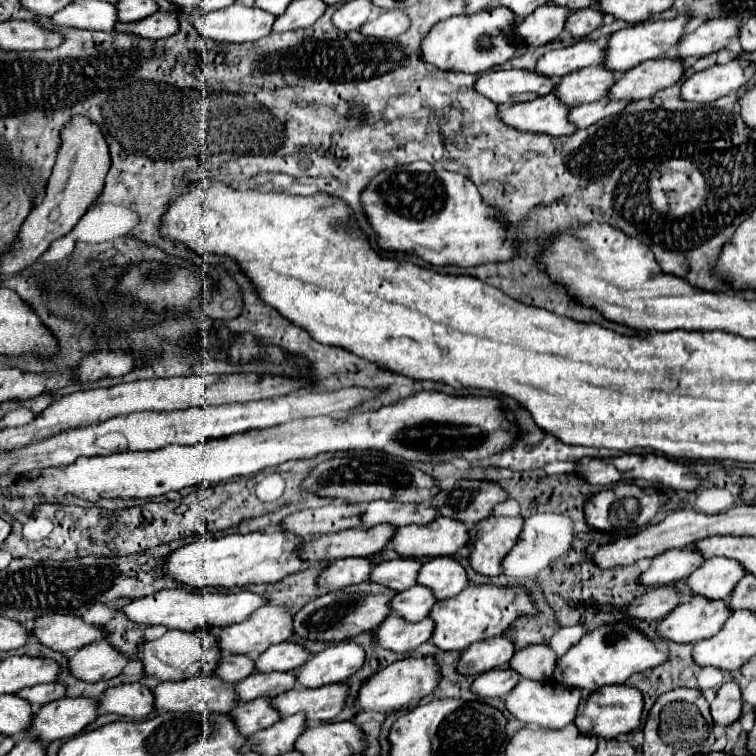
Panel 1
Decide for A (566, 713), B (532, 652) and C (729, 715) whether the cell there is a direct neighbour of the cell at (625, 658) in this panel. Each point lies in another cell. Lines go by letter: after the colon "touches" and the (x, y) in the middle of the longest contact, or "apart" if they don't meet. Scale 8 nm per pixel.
A: touches (567, 685)
B: touches (554, 668)
C: apart

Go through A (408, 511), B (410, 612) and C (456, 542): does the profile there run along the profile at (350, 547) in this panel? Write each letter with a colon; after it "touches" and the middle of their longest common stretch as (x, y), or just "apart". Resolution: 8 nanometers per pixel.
A: touches (379, 524)
B: apart
C: touches (391, 536)

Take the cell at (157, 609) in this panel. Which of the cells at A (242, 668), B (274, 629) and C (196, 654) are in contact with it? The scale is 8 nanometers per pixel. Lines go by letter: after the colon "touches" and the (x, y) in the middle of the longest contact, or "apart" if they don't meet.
A: apart
B: touches (244, 618)
C: touches (189, 631)

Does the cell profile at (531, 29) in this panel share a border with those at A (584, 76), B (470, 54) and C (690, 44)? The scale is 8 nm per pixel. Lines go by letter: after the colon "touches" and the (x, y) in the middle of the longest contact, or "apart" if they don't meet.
A: apart
B: touches (519, 38)
C: apart

